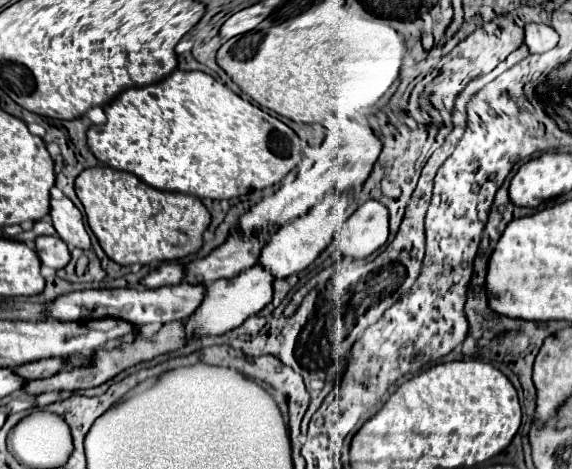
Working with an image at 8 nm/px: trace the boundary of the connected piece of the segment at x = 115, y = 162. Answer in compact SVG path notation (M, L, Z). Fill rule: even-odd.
M174 70L156 84L128 88L104 106L104 114L108 118L106 124L92 124L86 132L90 152L104 166L130 172L144 184L164 192L182 192L210 200L236 198L280 182L302 160L304 142L292 128L236 96L220 80L204 72Z

